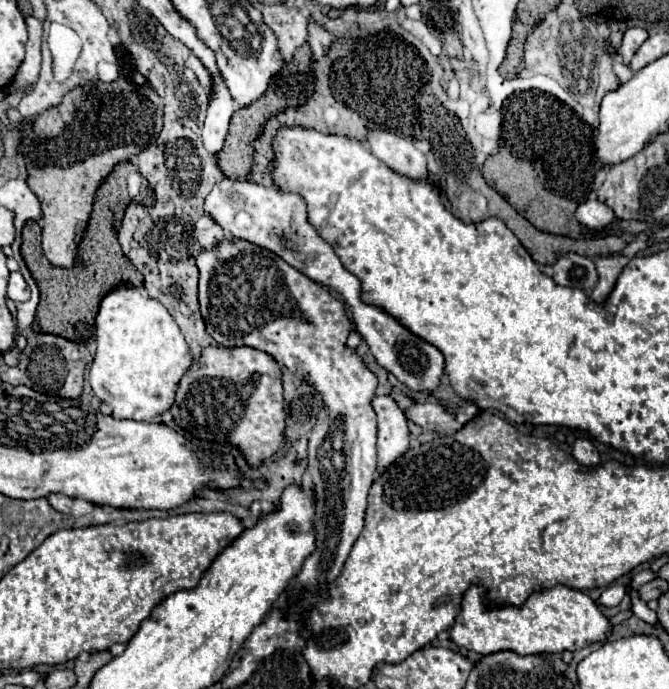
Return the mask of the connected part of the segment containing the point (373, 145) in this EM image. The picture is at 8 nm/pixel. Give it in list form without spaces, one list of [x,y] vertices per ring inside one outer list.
[[[372,130],[368,134],[368,146],[370,152],[396,174],[412,180],[428,180],[426,156],[416,150],[410,140],[392,132]]]

